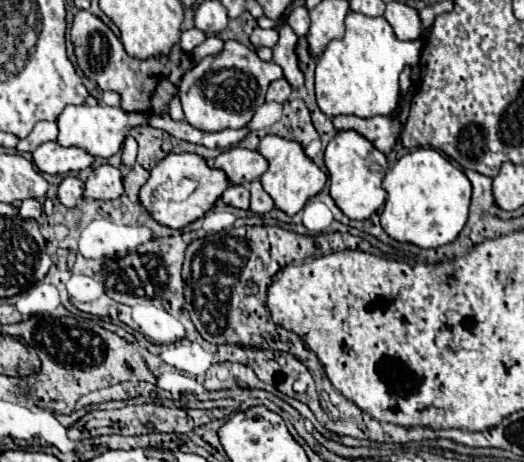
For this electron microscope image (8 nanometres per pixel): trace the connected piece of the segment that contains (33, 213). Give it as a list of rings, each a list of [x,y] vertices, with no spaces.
[[[24,199],[20,207],[20,215],[24,219],[40,219],[42,215],[42,205],[36,199]]]

